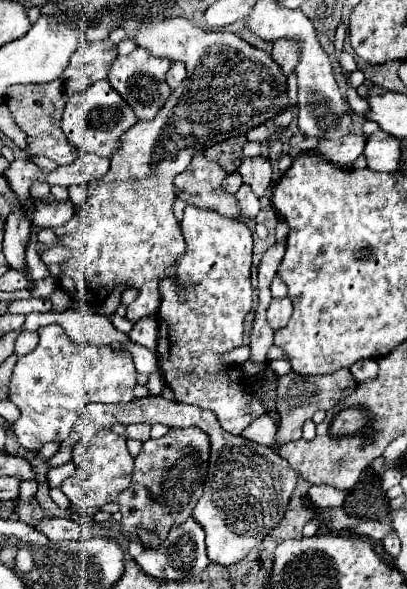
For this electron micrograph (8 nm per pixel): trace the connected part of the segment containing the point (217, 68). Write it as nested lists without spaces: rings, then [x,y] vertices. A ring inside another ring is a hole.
[[[146,17],[132,35],[138,47],[144,47],[154,57],[168,57],[170,61],[182,61],[186,65],[186,79],[178,89],[172,91],[170,99],[158,111],[152,121],[138,121],[130,127],[120,141],[120,147],[110,157],[110,169],[98,181],[90,181],[90,197],[88,203],[78,209],[80,227],[72,233],[58,237],[58,241],[50,245],[42,245],[42,253],[52,247],[66,247],[74,251],[74,259],[64,261],[62,273],[58,277],[60,287],[70,295],[72,301],[90,305],[90,301],[104,299],[110,291],[124,285],[126,289],[136,289],[138,297],[128,305],[128,319],[138,321],[150,313],[158,311],[158,283],[168,273],[174,279],[174,265],[178,257],[184,253],[184,239],[180,233],[178,219],[172,213],[172,205],[176,201],[174,195],[174,177],[182,173],[194,153],[198,153],[196,145],[214,145],[226,141],[236,135],[246,135],[252,127],[260,125],[262,121],[272,119],[276,113],[286,109],[286,77],[280,67],[270,59],[268,53],[262,49],[252,47],[244,39],[228,31],[204,31],[196,27],[188,19],[180,17]]]

